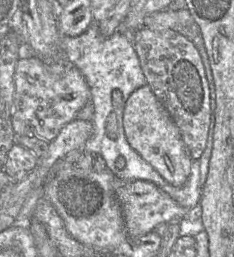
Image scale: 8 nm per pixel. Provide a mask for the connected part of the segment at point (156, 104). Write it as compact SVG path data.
M147 84L132 92L124 105L123 127L129 145L171 185L181 186L189 177L193 159L184 144L181 133L168 111Z

